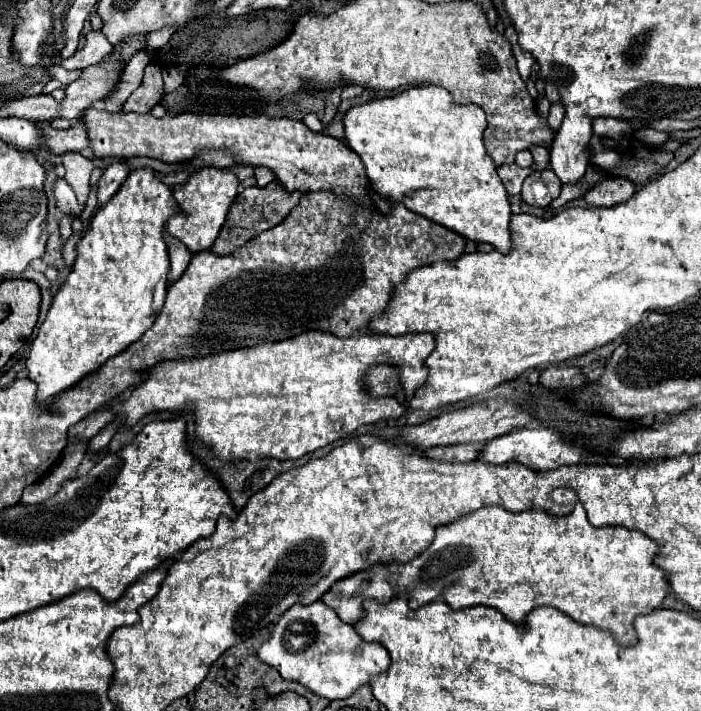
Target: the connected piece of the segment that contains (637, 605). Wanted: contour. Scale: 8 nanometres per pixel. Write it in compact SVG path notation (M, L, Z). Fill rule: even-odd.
M576 503L574 511L562 519L550 519L542 515L542 511L526 511L522 515L510 515L500 507L484 507L474 511L474 515L466 515L466 519L458 519L450 525L442 525L436 529L436 537L428 549L416 555L408 563L374 563L366 571L352 573L330 587L322 595L322 603L338 613L344 623L358 623L364 615L364 601L376 599L378 603L388 603L392 593L410 595L410 603L428 605L436 597L444 597L454 610L464 609L470 605L488 605L498 609L508 621L516 625L524 625L522 621L530 611L542 605L550 605L572 617L576 623L594 625L602 631L608 631L620 645L630 647L636 643L634 619L638 615L646 615L660 607L662 599L668 593L666 579L662 571L652 563L656 555L656 543L640 531L630 531L622 527L590 527L586 523L586 511L580 503Z

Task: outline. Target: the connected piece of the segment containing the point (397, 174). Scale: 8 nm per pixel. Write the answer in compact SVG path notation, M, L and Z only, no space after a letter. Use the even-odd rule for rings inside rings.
M438 85L412 87L392 97L374 99L352 107L344 115L344 139L352 151L362 155L368 179L374 185L382 185L382 199L404 203L406 209L424 215L470 241L486 241L500 253L506 253L510 249L510 205L506 189L496 173L496 165L486 155L482 143L484 129L486 115L478 105L456 105L448 91Z

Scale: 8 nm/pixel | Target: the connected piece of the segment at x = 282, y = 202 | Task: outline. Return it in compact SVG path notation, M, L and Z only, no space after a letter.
M272 181L266 187L250 187L250 189L242 191L238 195L238 199L234 201L234 207L230 207L230 215L228 215L218 239L214 241L212 251L216 255L228 255L228 253L236 251L238 247L242 247L250 239L254 239L262 231L272 229L274 225L282 223L288 217L288 213L292 211L292 207L298 205L298 201L300 201L300 193L286 193L278 181Z

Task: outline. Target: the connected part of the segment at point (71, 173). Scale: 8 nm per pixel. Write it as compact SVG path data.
M74 151L64 153L60 159L62 159L62 165L66 169L64 179L74 189L78 203L84 205L88 199L88 193L90 193L90 173L94 169L92 161L80 153L74 153Z

